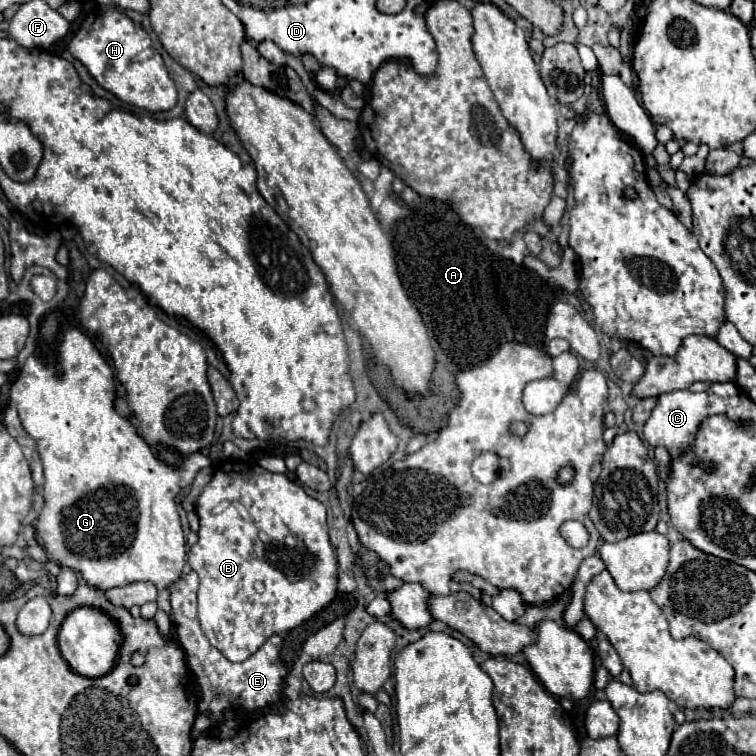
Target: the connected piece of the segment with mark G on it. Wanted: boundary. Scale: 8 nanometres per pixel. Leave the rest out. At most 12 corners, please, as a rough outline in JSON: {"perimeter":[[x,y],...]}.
{"perimeter":[[66,328],[10,388],[36,440],[36,532],[100,590],[180,578],[170,466]]}

